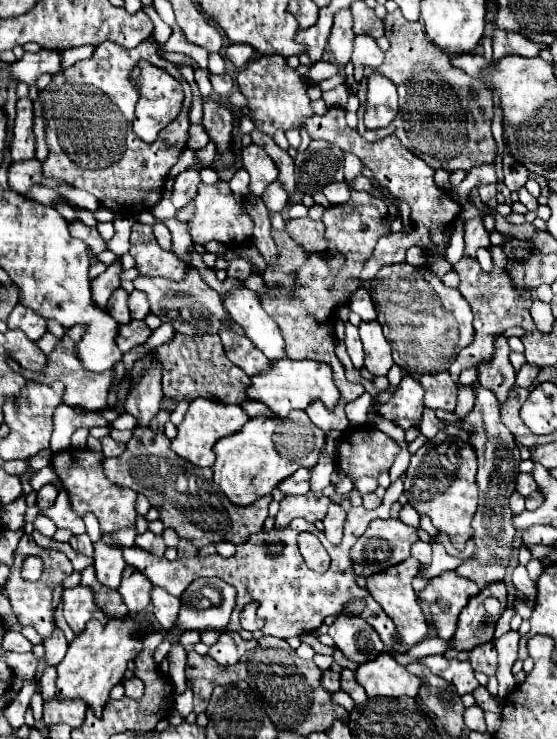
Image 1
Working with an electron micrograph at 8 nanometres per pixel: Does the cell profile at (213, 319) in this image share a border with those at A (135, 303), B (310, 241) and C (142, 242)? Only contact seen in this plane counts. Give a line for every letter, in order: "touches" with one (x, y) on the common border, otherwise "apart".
A: touches (146, 296)
B: apart
C: touches (162, 277)

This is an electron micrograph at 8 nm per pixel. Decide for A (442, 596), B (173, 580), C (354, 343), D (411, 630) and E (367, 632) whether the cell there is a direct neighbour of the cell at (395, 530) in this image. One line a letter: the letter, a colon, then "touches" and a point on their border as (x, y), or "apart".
A: apart
B: touches (358, 539)
C: apart
D: touches (387, 567)
E: apart

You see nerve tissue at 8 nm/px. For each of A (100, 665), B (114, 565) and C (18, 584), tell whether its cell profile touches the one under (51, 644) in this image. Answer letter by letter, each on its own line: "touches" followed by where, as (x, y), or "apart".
A: touches (63, 656)
B: apart
C: touches (51, 633)

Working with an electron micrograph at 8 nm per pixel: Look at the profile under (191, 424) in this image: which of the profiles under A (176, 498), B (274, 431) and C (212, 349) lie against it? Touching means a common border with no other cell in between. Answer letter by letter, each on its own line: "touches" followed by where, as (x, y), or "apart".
A: touches (185, 458)
B: touches (223, 438)
C: touches (215, 400)

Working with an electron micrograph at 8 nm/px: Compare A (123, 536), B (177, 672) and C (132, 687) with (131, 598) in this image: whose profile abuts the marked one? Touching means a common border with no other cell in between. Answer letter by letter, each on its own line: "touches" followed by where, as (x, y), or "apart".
A: apart
B: apart
C: apart

